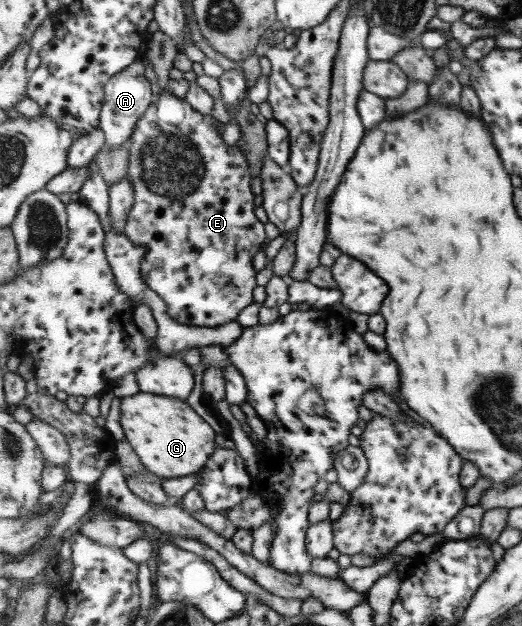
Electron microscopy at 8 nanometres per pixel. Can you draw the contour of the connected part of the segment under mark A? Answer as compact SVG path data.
M145 58L138 61L124 72L117 73L112 76L105 87L105 103L101 111L101 125L106 136L106 145L110 149L119 147L126 143L133 136L137 123L142 119L146 110L158 101L159 94L153 92L151 81L146 79L146 68L149 64L149 59Z

